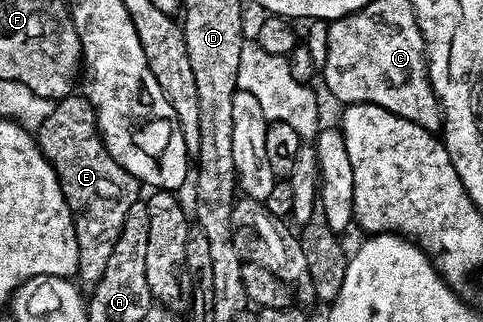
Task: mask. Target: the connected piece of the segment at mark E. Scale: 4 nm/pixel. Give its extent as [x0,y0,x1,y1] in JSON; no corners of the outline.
[36,94,139,286]

